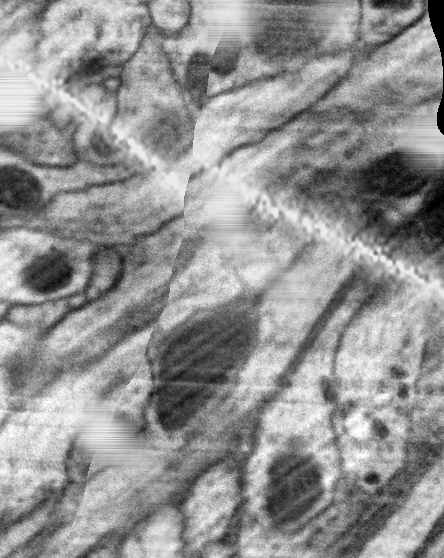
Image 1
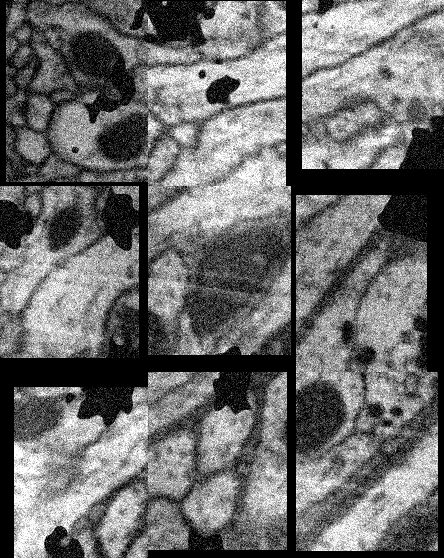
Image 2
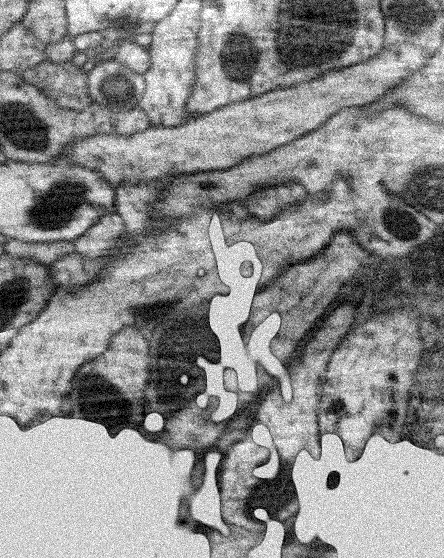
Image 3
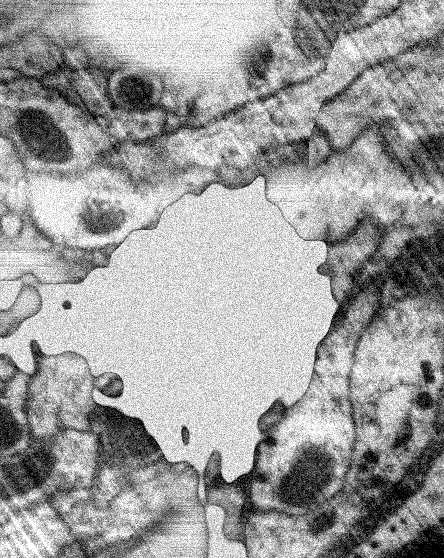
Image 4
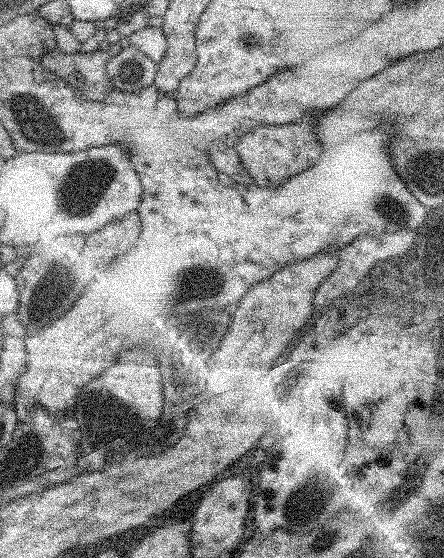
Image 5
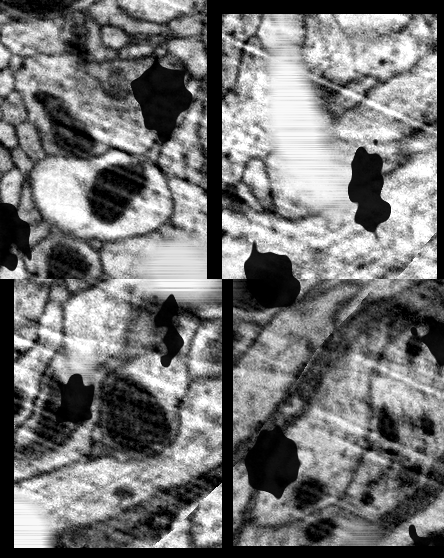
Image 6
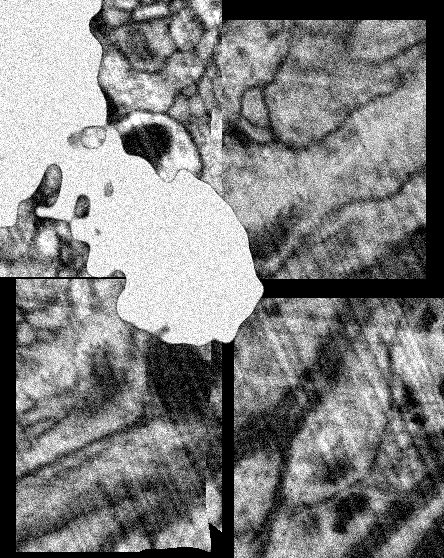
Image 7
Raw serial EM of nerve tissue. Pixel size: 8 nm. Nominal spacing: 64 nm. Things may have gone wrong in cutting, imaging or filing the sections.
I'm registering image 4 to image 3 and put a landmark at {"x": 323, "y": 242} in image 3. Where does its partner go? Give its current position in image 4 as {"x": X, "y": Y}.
{"x": 349, "y": 217}

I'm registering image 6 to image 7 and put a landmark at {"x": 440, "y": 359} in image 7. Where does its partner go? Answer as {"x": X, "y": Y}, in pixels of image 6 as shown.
{"x": 419, "y": 393}

